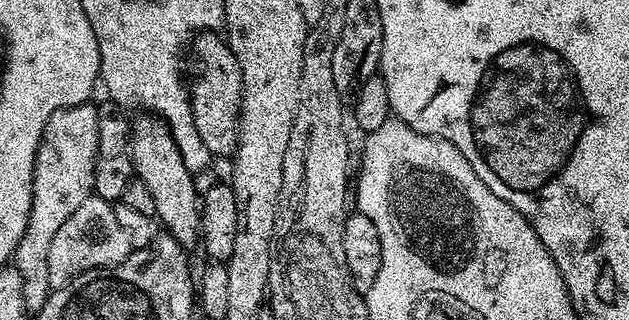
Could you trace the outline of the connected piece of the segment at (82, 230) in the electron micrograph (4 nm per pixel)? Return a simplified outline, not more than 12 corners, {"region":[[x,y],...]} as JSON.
{"region":[[83,199],[47,251],[50,290],[133,252],[110,202]]}

